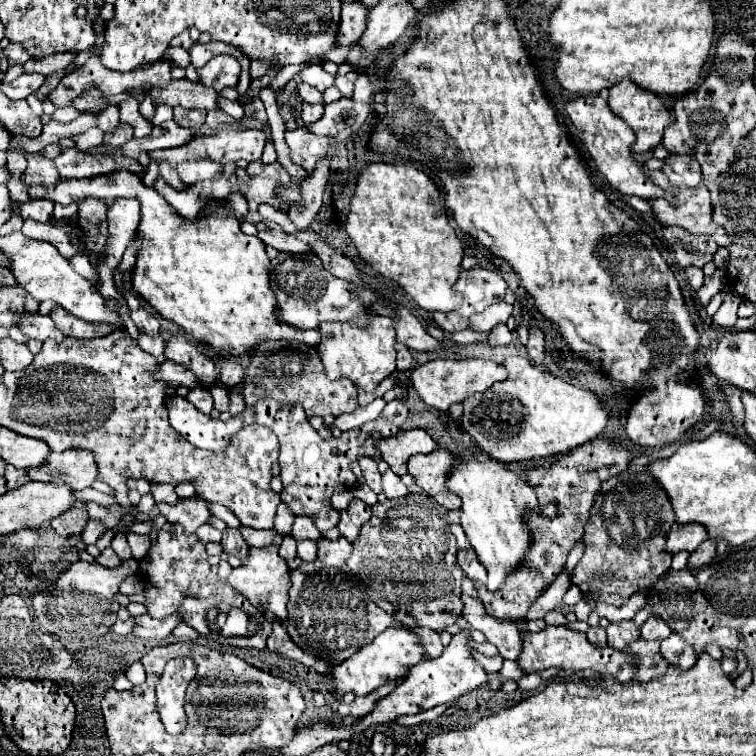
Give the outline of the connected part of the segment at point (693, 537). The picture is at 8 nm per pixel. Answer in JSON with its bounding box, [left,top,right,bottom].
[665,523,705,553]

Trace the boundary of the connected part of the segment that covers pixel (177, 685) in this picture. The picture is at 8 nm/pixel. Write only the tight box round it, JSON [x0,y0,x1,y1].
[157,659,197,735]

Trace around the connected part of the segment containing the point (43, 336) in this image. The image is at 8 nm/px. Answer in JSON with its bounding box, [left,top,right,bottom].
[17,313,65,341]

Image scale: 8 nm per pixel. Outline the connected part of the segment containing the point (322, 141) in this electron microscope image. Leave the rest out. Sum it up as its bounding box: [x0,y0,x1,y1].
[285,125,329,171]

